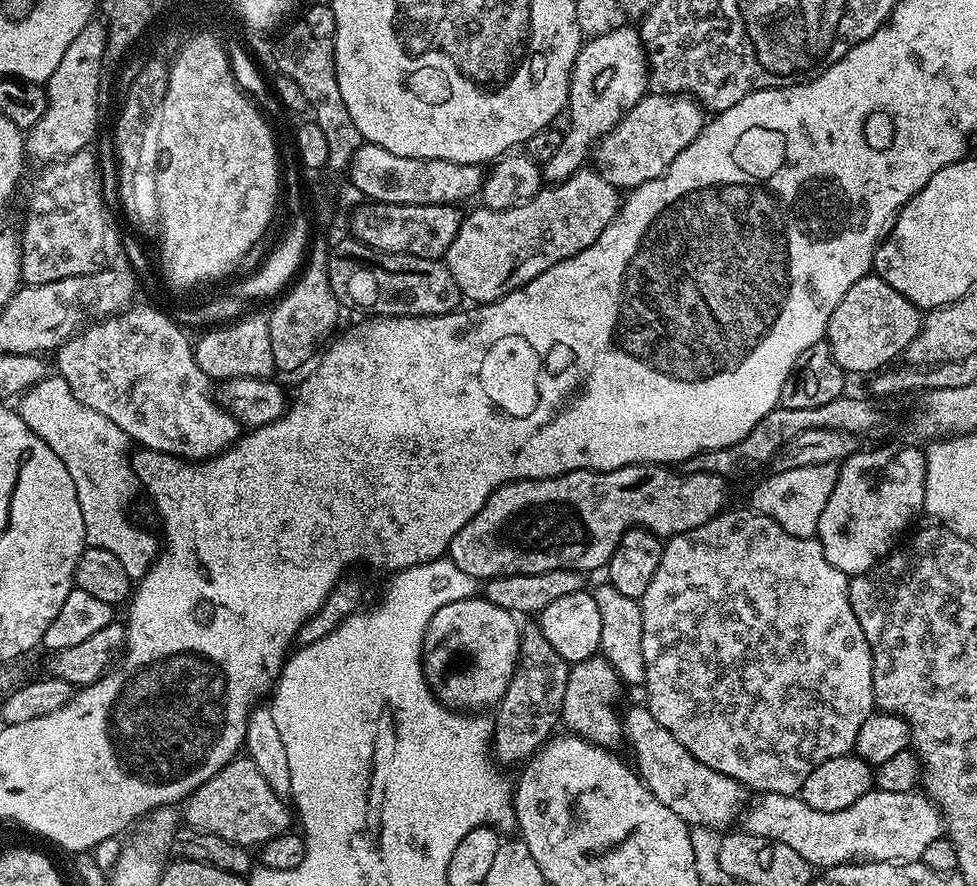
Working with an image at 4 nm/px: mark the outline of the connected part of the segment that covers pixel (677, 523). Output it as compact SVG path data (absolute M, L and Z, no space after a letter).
M631 464L609 472L567 472L561 476L551 476L545 480L515 480L512 484L503 484L498 490L494 490L494 494L490 494L490 498L486 498L482 510L478 510L478 514L474 514L474 518L470 518L470 522L466 522L466 526L462 526L462 530L458 530L458 534L454 534L446 556L447 559L454 562L454 566L458 566L458 570L470 574L478 582L487 582L499 576L546 574L550 570L562 570L563 568L573 568L575 572L591 574L595 568L603 569L611 556L616 555L616 547L622 534L626 534L632 528L646 528L658 537L671 538L683 532L694 530L713 520L726 508L724 499L728 496L728 488L724 484L727 484L725 477L718 474L685 472L663 464Z

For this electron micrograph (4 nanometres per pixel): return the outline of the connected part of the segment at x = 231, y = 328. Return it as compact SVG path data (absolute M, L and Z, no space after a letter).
M244 314L231 323L221 323L219 326L209 327L199 334L201 336L195 337L194 340L196 361L200 369L213 382L229 380L230 378L262 378L266 380L276 372L274 354L270 350L270 326L268 325L267 315L250 316L250 314Z

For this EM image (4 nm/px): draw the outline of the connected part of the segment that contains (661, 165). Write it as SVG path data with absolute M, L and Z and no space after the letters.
M645 94L595 145L595 167L618 190L631 190L658 178L698 138L706 123L705 109L690 96Z

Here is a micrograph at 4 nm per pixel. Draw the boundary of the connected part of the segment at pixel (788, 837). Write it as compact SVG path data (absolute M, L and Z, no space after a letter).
M873 790L862 794L846 810L833 812L814 810L799 795L765 792L745 807L743 820L747 835L782 842L820 870L849 862L916 862L922 850L946 832L939 808L916 790L898 794Z

